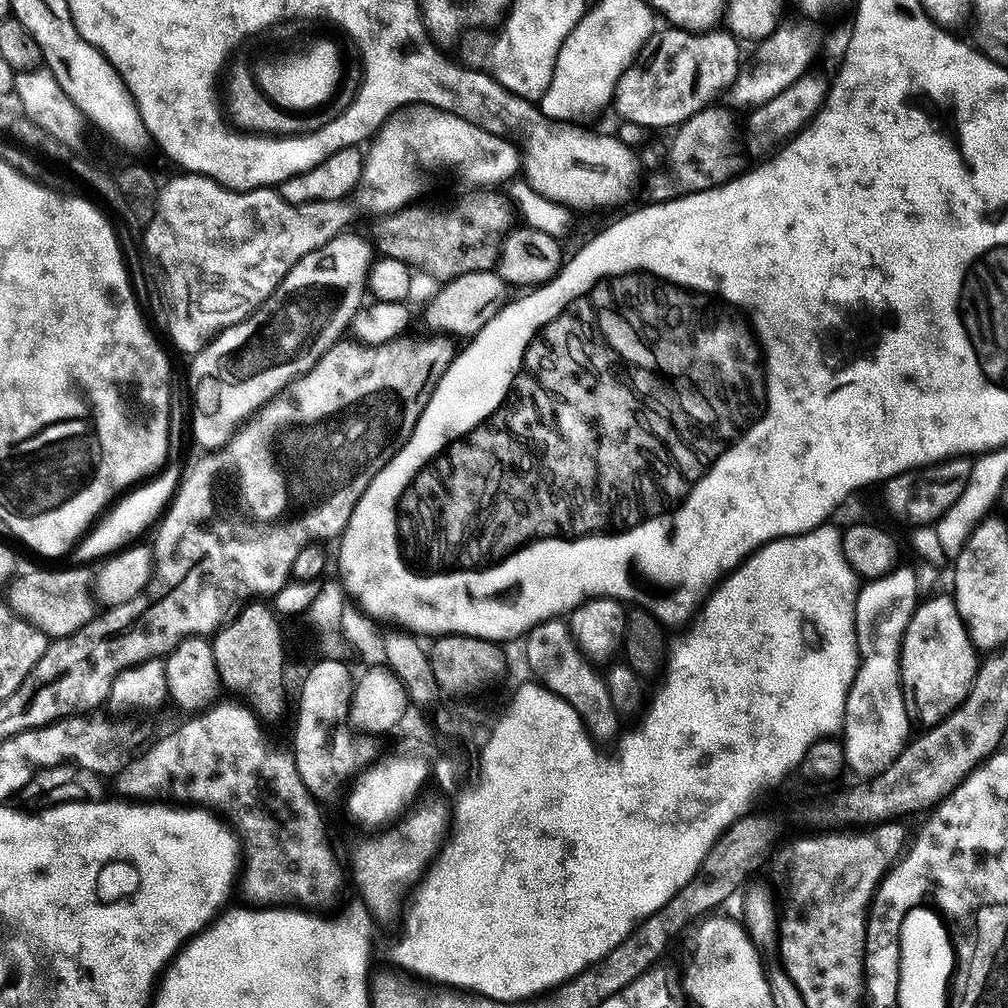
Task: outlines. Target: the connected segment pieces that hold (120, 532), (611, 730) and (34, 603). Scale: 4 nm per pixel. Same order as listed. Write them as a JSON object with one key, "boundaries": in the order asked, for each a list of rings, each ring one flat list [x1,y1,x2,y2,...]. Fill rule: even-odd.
{"boundaries":[[[169,461,163,470,150,481,133,487,105,513,105,516,83,537,83,540,73,549,72,558,78,564,90,564,94,558,101,559,135,541,152,522,159,519,161,512,169,503,183,477,184,468]],[[563,619,543,620,538,626,531,628,523,637,524,656,528,659,528,668,535,679,554,695,561,696,570,707,575,708,589,736,597,741,608,740,617,735,620,720,616,717,617,705,613,704,605,677,596,673,597,665,581,652,572,637,571,627,563,624]],[[87,567,40,568,37,572,17,575,7,585,6,603,16,615,29,620,49,638,69,636,77,632,86,622,98,614,98,604,94,599,94,576]]]}

